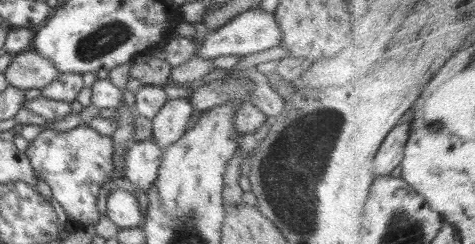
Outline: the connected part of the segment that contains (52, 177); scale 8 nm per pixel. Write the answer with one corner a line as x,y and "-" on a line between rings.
87,125
69,131
46,128
29,142
25,153
37,177
48,185
51,196
60,203
68,218
79,223
78,227
94,227
102,216
96,202
99,191
106,182
113,180
114,145
111,136
101,135

